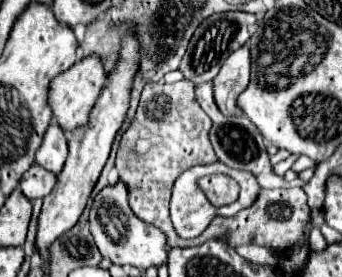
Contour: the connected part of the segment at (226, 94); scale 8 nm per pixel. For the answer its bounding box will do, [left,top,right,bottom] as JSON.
[214,46,250,116]

